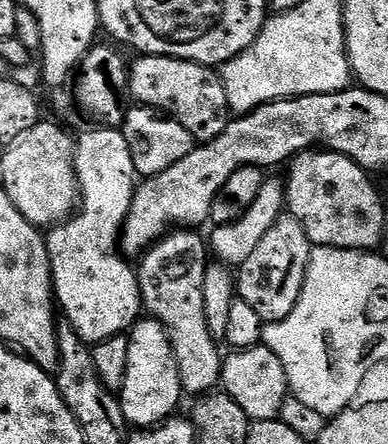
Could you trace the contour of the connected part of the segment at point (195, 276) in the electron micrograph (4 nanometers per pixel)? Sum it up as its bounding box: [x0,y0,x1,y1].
[136,227,223,395]

